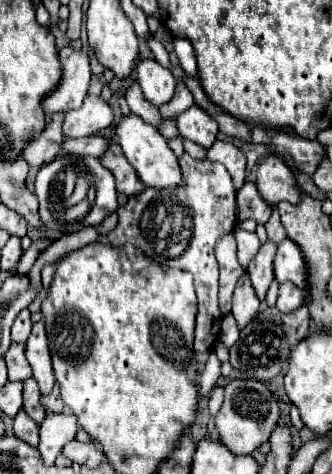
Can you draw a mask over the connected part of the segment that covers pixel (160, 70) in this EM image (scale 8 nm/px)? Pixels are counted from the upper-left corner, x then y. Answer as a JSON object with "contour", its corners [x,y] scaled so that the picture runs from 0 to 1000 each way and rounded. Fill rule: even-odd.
{"contour":[[[422,127],[410,135],[410,169],[422,173],[440,211],[452,211],[464,224],[506,215],[524,198],[530,169],[518,152],[482,139],[470,127]]]}

